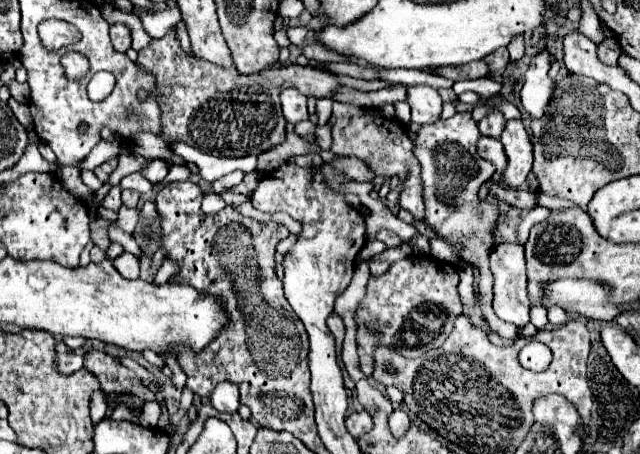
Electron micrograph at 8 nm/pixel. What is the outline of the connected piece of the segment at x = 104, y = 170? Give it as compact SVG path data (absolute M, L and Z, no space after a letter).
M110 159L110 161L106 161L104 165L100 165L100 167L96 167L94 169L94 175L98 177L98 179L102 179L102 181L106 181L108 177L110 177L110 173L116 169L116 165L118 165L118 161L116 159Z

